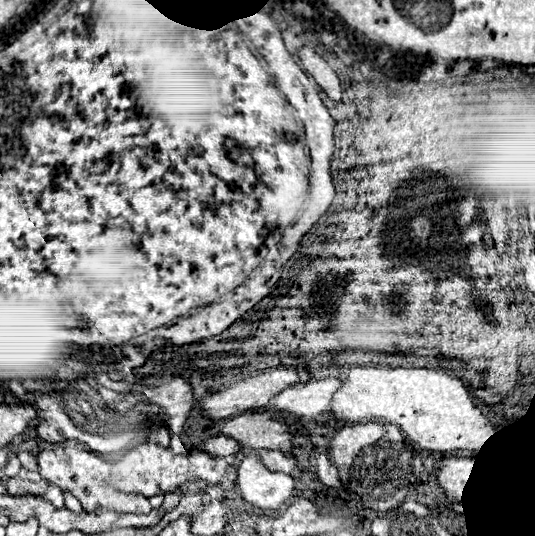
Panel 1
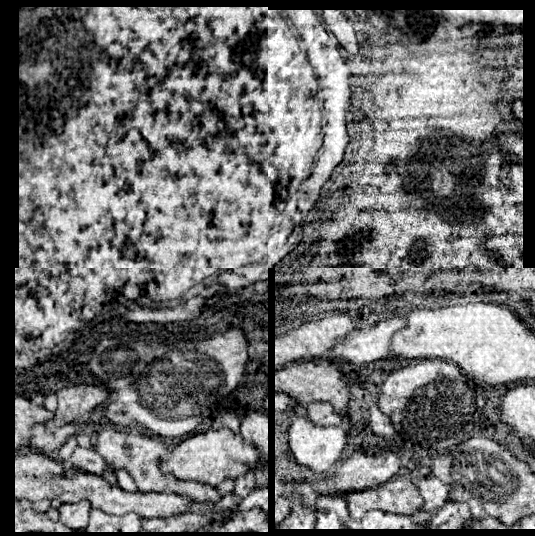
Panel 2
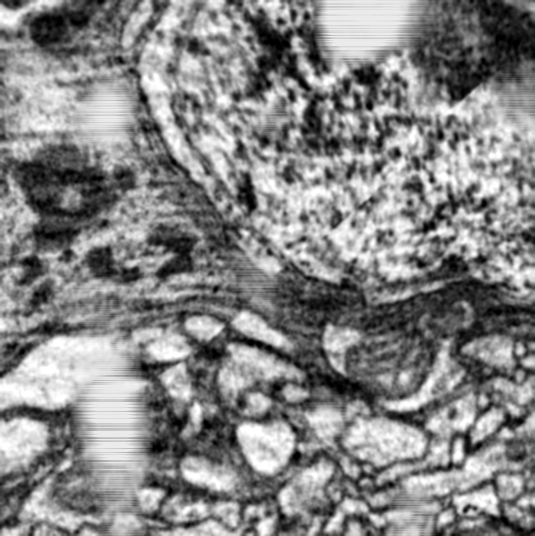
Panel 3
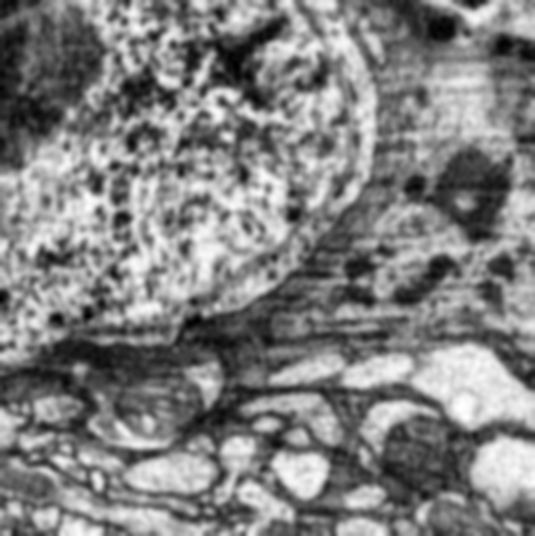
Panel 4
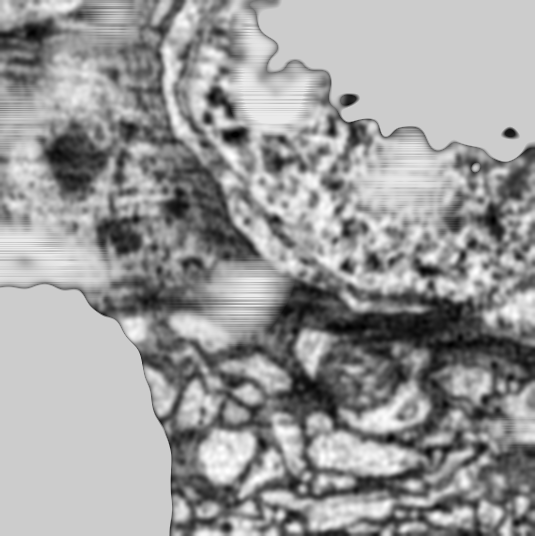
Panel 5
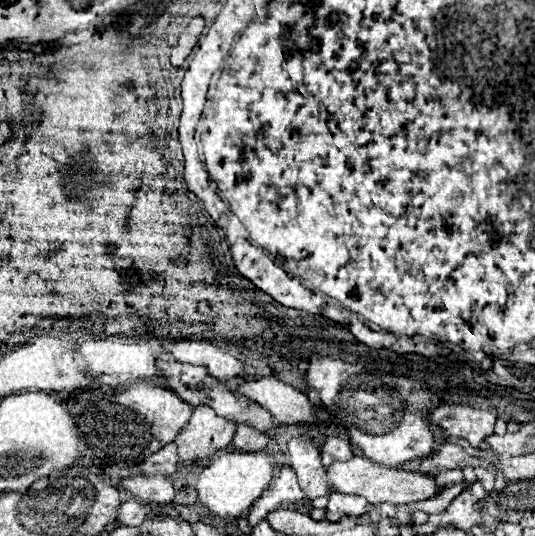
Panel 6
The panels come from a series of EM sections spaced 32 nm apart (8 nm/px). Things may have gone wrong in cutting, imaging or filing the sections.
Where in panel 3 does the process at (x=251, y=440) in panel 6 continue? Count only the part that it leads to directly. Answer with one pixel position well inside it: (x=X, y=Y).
(x=257, y=405)

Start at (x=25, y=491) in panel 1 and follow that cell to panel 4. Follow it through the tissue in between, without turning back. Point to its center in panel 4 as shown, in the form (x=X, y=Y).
(x=67, y=465)

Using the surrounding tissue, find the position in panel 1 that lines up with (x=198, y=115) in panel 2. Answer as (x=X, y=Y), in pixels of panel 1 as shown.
(x=142, y=160)

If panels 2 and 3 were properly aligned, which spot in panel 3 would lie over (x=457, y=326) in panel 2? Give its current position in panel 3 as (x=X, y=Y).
(x=83, y=353)

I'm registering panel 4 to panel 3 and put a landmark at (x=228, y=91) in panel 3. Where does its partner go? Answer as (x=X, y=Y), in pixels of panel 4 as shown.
(x=295, y=111)

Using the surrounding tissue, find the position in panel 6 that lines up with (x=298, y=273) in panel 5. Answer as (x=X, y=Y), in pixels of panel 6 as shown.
(x=306, y=302)

